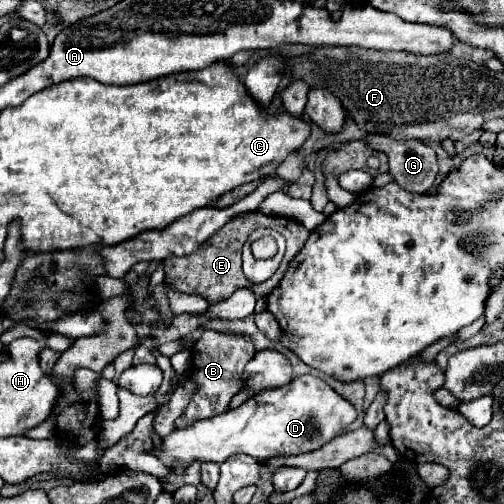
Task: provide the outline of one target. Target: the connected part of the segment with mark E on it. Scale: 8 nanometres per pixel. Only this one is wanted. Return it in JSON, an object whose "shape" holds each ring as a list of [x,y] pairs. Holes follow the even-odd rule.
{"shape":[[[246,212],[240,216],[234,216],[230,222],[226,222],[216,234],[212,234],[206,244],[200,244],[200,248],[188,256],[170,256],[164,260],[164,284],[170,286],[176,292],[182,294],[196,294],[202,296],[204,300],[208,300],[208,304],[218,304],[226,298],[232,296],[232,292],[236,292],[238,288],[250,288],[256,296],[256,300],[260,300],[262,296],[270,294],[274,288],[278,287],[288,262],[302,250],[302,232],[296,232],[296,222],[290,222],[288,218],[278,218],[278,216],[264,216],[260,212]],[[256,228],[274,228],[276,232],[280,232],[288,246],[286,246],[286,256],[282,260],[282,270],[277,270],[276,273],[268,280],[254,284],[250,280],[246,280],[244,272],[242,272],[242,244],[246,242],[246,236],[256,230]]]}

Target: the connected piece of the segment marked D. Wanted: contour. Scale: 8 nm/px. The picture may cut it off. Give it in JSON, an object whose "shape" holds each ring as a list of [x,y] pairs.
{"shape":[[[298,376],[288,386],[248,398],[234,410],[226,410],[214,418],[196,420],[188,428],[170,432],[162,438],[160,446],[152,448],[152,454],[158,456],[168,470],[174,470],[176,466],[188,468],[196,460],[222,464],[240,452],[256,460],[268,460],[274,456],[316,450],[338,436],[354,420],[354,406],[346,404],[346,400],[342,400],[342,396],[338,396],[324,380],[318,380],[316,376]]]}

